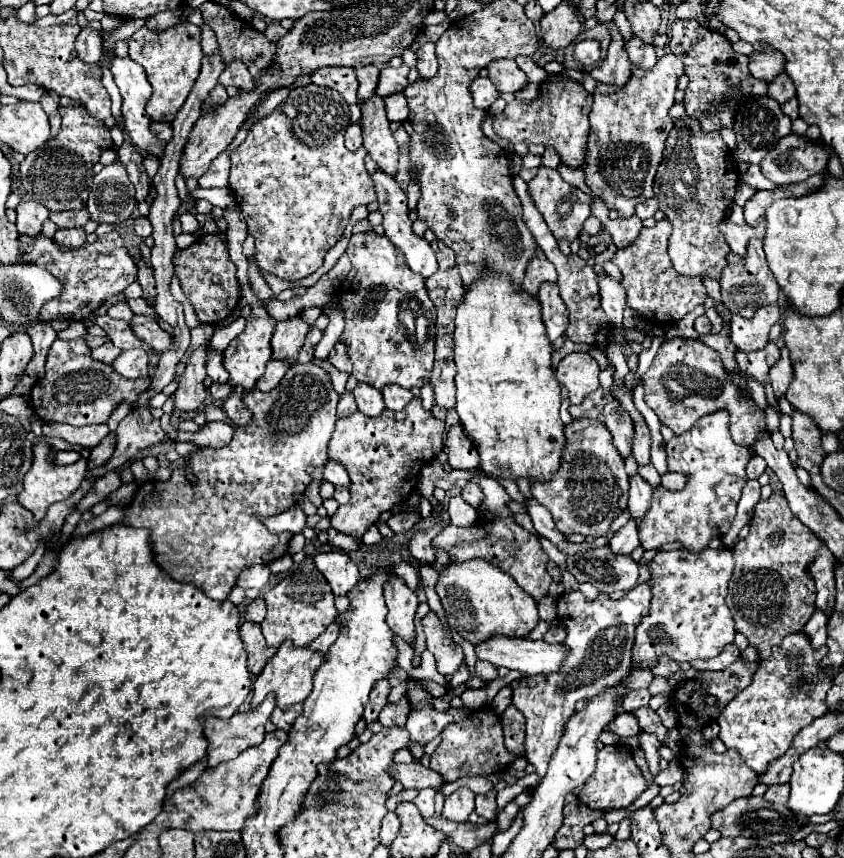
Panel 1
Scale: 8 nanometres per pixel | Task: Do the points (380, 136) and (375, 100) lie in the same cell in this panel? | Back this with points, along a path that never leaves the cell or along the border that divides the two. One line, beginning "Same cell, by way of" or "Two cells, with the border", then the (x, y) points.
Same cell, by way of (379, 117)

